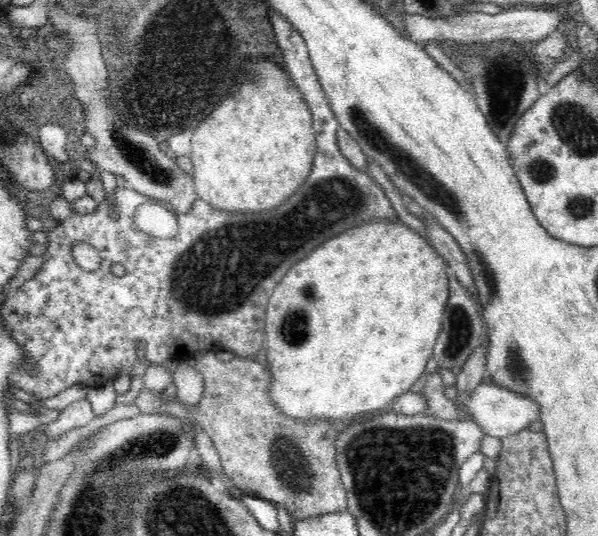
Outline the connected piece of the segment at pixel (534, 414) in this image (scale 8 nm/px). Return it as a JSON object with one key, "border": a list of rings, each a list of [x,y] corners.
{"border":[[[485,381],[480,384],[472,394],[470,398],[463,402],[463,400],[457,400],[457,390],[455,386],[445,387],[444,394],[447,398],[452,400],[454,404],[460,403],[462,410],[465,410],[472,417],[472,421],[476,421],[480,425],[483,433],[490,436],[496,436],[498,438],[504,438],[506,436],[512,436],[517,432],[526,430],[532,422],[536,422],[540,418],[540,405],[532,399],[532,397],[526,397],[512,391],[512,389],[504,388],[496,383]]]}

